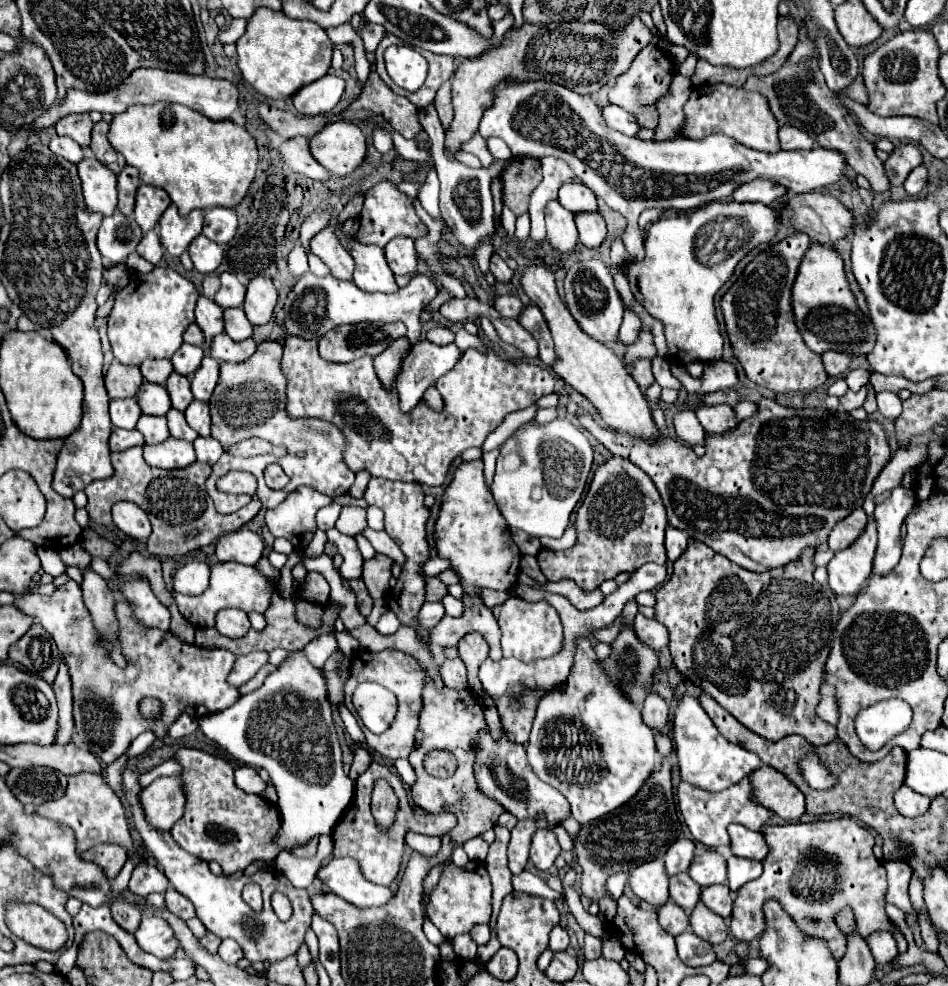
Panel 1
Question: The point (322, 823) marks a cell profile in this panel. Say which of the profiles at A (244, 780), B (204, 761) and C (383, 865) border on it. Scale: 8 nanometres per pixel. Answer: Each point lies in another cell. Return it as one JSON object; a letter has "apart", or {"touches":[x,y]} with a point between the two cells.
{"A":{"touches":[249,765]},"B":{"touches":[278,828]},"C":{"touches":[347,808]}}

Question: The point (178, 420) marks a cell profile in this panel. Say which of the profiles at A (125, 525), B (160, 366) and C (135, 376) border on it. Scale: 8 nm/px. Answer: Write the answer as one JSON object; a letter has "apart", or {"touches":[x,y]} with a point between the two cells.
{"A":"apart","B":"apart","C":"apart"}

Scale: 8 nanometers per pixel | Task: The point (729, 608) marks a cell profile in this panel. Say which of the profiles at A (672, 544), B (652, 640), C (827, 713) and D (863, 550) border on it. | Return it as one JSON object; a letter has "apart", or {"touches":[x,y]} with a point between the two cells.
{"A":{"touches":[683,552]},"B":{"touches":[665,627]},"C":{"touches":[818,715]},"D":{"touches":[831,591]}}

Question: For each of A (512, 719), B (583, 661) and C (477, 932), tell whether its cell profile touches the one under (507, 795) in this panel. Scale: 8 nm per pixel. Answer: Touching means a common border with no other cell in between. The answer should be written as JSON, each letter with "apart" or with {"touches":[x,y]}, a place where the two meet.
{"A":{"touches":[513,742]},"B":{"touches":[546,781]},"C":"apart"}

